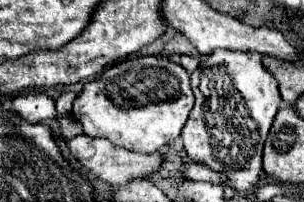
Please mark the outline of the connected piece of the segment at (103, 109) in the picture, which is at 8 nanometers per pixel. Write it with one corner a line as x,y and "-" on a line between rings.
163,57
121,61
101,77
87,81
73,101
73,117
83,125
85,135
103,137
137,153
155,153
177,139
191,109
193,91
187,71

